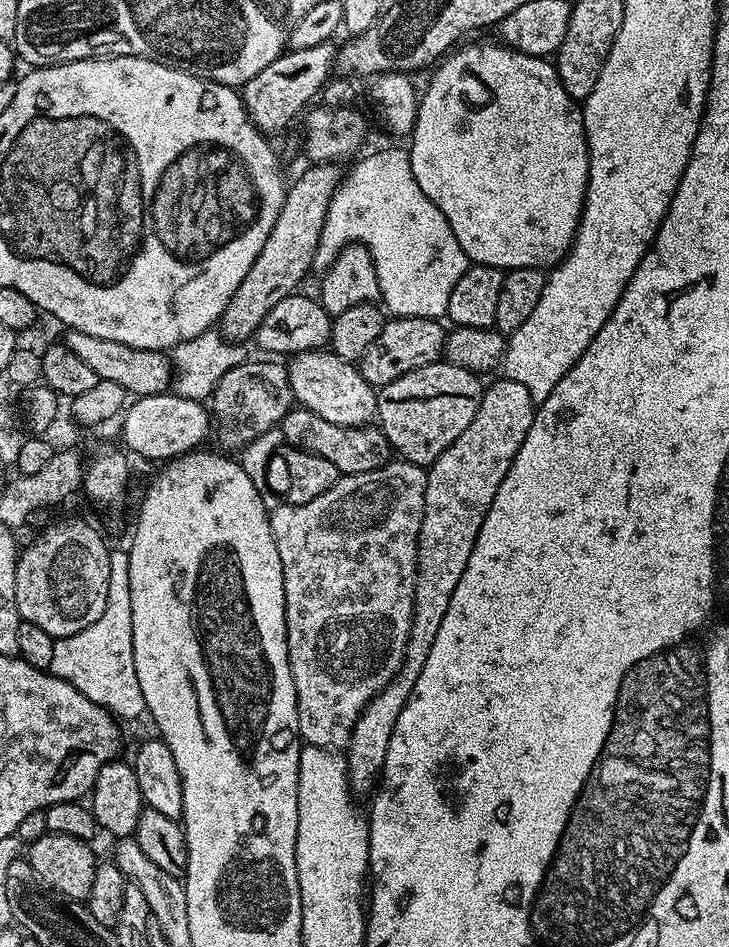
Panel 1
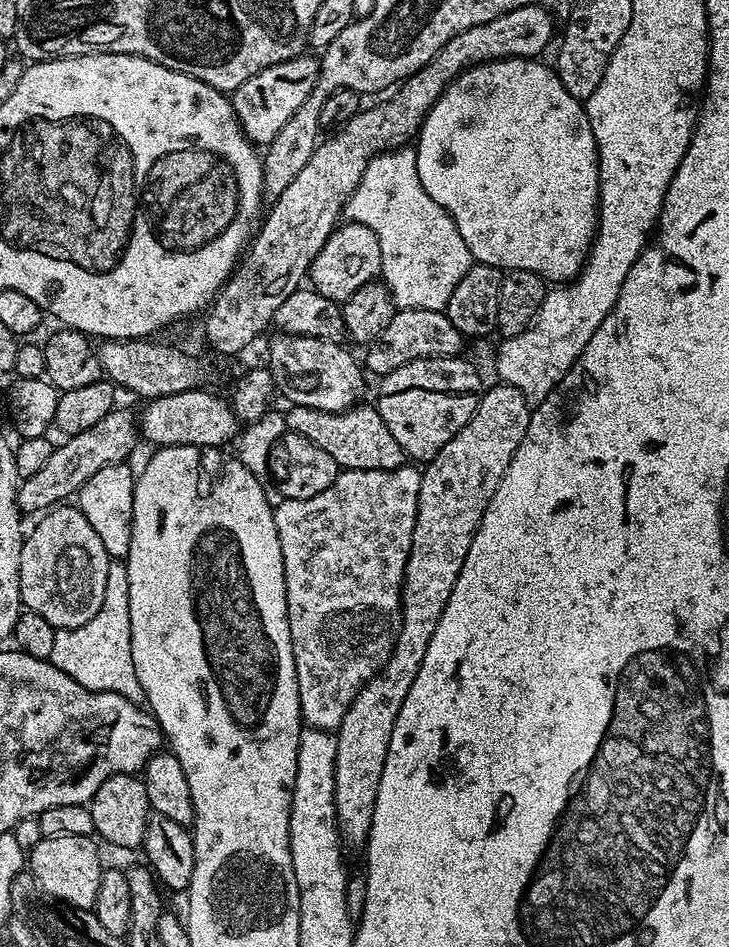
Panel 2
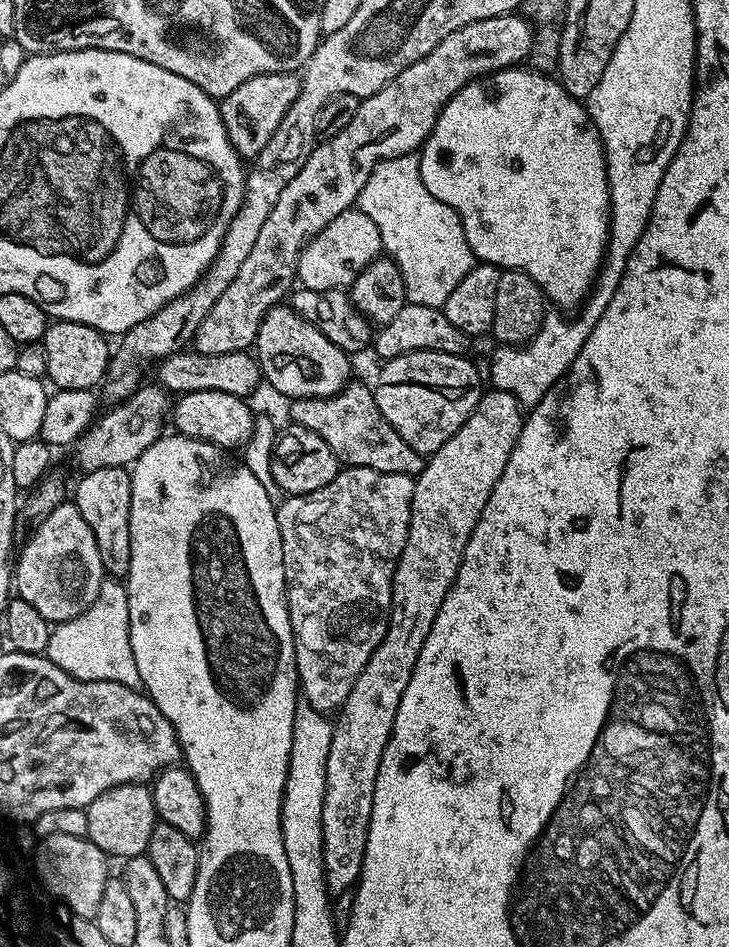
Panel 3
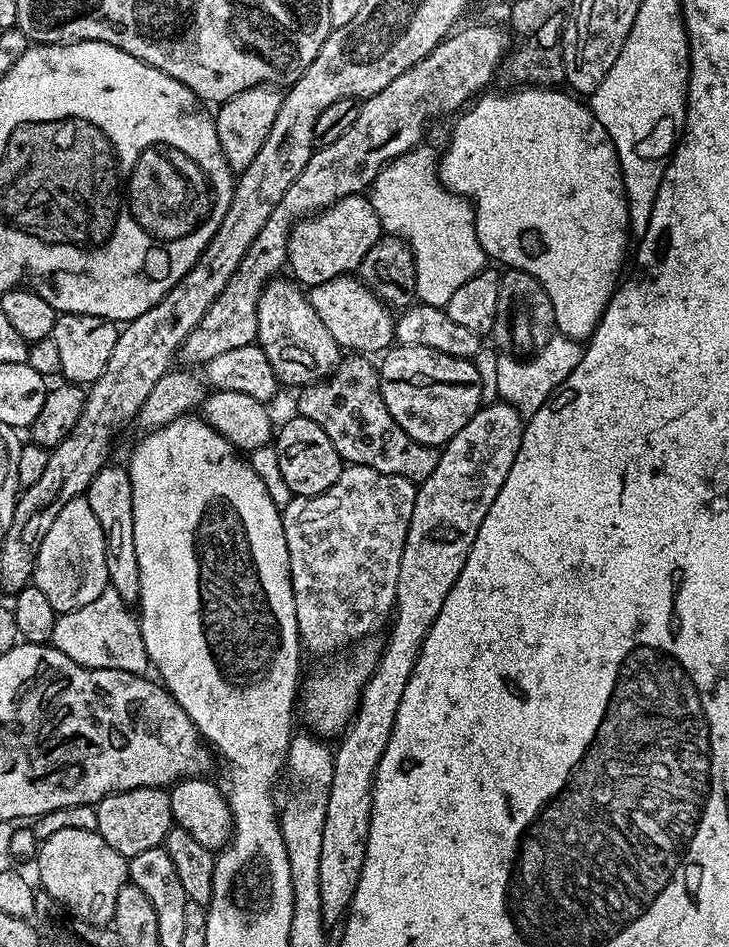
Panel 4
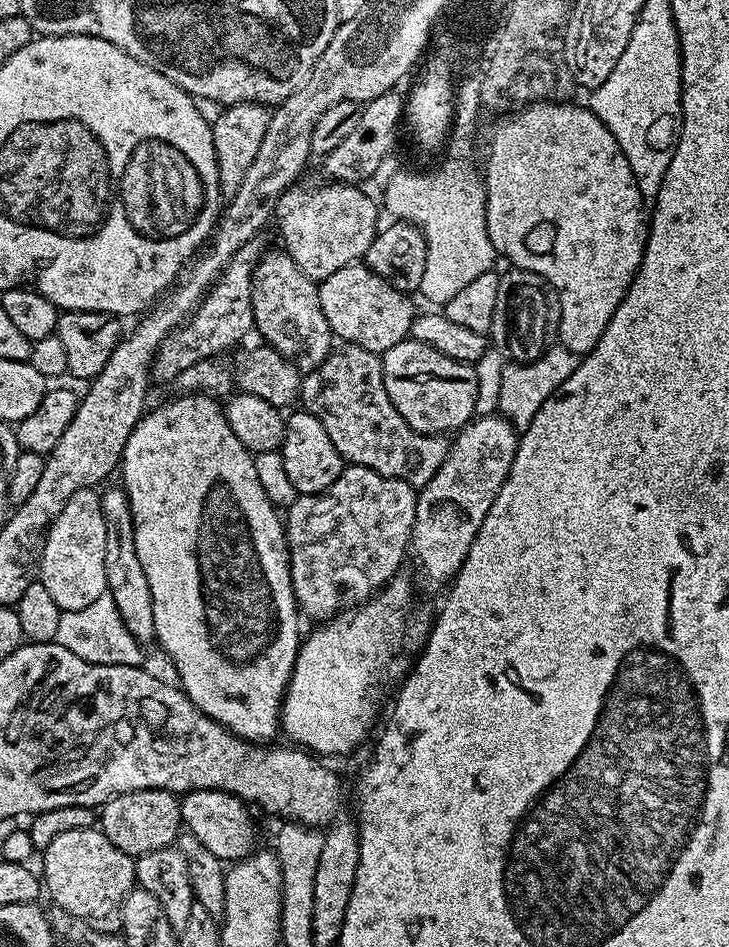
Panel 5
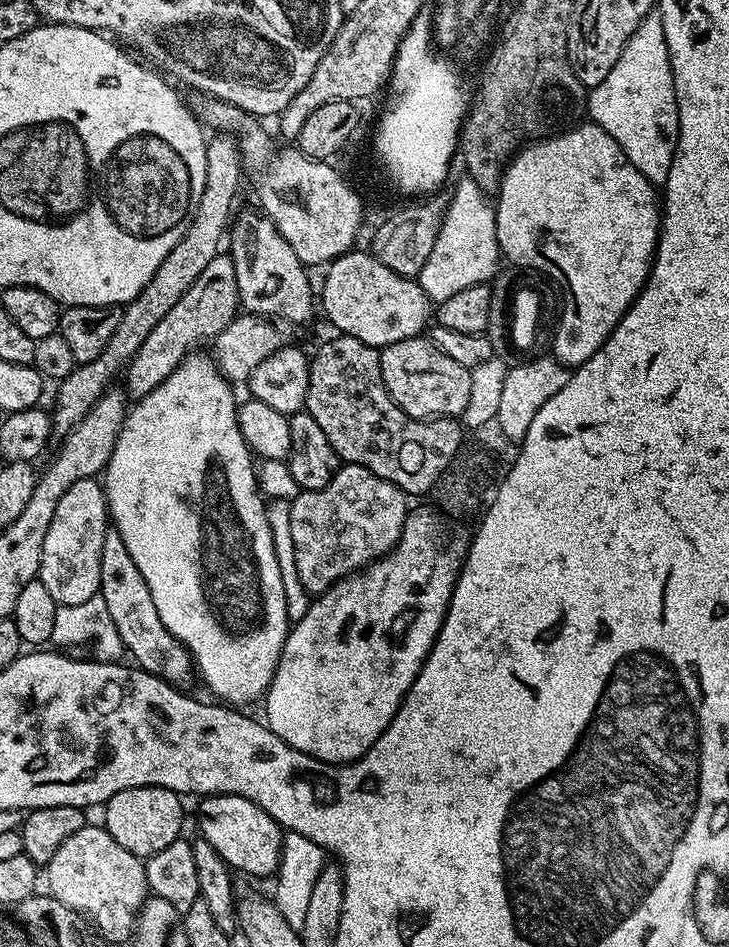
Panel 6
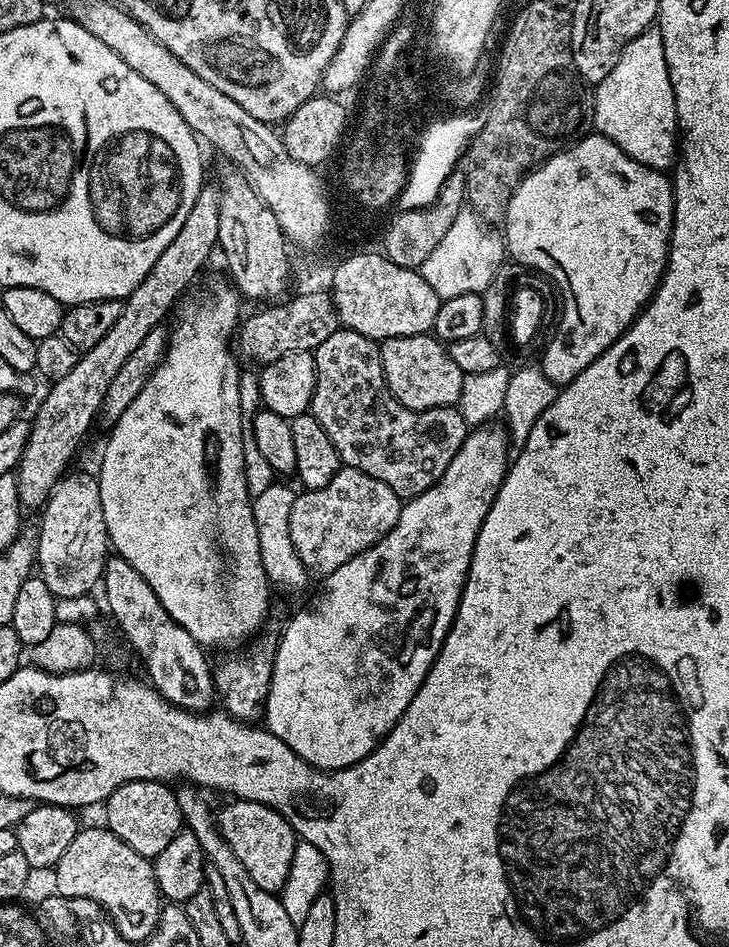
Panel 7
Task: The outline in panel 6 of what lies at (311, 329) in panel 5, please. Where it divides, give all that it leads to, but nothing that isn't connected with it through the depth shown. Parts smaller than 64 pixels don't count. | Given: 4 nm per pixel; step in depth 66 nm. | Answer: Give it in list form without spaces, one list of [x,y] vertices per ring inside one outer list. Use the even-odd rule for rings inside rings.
[[[263,214],[244,216],[234,228],[235,224],[230,232],[230,255],[236,267],[243,311],[254,316],[275,318],[280,322],[289,320],[292,324],[306,323],[312,316],[314,288],[312,292],[312,284],[308,281],[309,269],[298,258],[298,254],[290,250],[290,242],[278,234],[272,221]]]

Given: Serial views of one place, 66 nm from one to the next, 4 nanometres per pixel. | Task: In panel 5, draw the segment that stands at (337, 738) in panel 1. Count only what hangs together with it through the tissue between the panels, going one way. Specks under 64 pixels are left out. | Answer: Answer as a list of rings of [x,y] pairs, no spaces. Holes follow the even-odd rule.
[[[357,464],[345,467],[343,474],[325,492],[319,492],[317,496],[297,495],[296,501],[286,512],[286,535],[288,538],[288,561],[292,563],[292,589],[296,595],[299,611],[305,617],[313,616],[316,622],[320,622],[345,611],[349,606],[359,606],[371,600],[393,576],[401,571],[400,563],[403,562],[404,556],[406,560],[406,553],[412,542],[417,495],[417,489],[411,488],[406,482],[402,482],[398,478],[386,478],[366,466]]]

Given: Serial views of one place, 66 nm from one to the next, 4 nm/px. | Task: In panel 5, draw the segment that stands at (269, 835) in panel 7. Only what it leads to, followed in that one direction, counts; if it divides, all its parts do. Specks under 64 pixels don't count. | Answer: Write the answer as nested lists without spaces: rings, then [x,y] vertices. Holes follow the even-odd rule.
[[[193,790],[179,797],[180,819],[187,835],[198,838],[214,858],[235,862],[251,856],[256,844],[256,824],[248,813],[249,805],[222,790]]]

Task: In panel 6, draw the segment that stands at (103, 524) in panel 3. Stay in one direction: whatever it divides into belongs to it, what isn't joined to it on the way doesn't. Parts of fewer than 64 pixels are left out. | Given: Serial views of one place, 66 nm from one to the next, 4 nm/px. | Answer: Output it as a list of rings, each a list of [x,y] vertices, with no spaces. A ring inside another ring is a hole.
[[[114,530],[104,535],[102,542],[102,566],[100,567],[99,596],[106,598],[106,607],[110,610],[110,618],[118,630],[118,638],[122,638],[124,651],[133,656],[135,667],[162,678],[181,690],[187,689],[188,683],[194,680],[192,655],[180,643],[166,626],[162,626],[162,618],[158,618],[158,610],[154,607],[154,598],[150,598],[150,586],[146,586],[146,578],[138,566],[134,566],[134,558],[130,558],[130,550],[126,550],[126,542]]]

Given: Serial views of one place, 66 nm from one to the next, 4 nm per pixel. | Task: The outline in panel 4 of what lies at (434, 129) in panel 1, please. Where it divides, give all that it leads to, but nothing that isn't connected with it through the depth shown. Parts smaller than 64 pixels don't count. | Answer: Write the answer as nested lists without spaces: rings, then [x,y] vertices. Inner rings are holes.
[[[524,86],[516,90],[520,92],[492,91],[485,91],[471,107],[461,111],[455,117],[457,120],[456,125],[452,128],[452,141],[449,142],[448,149],[442,152],[438,160],[438,179],[449,192],[455,192],[456,195],[467,198],[474,205],[476,233],[485,257],[492,259],[493,256],[497,260],[497,262],[495,261],[497,265],[508,264],[504,266],[534,277],[544,287],[548,295],[550,316],[556,319],[555,331],[559,335],[568,336],[577,342],[587,341],[598,326],[610,298],[617,290],[622,273],[625,271],[624,255],[627,252],[629,255],[630,252],[630,244],[628,248],[628,236],[630,237],[628,194],[624,191],[624,179],[620,173],[620,163],[616,157],[614,142],[608,136],[602,122],[598,122],[591,107],[587,103],[579,104],[576,101],[579,99],[567,91],[557,90],[552,86]]]

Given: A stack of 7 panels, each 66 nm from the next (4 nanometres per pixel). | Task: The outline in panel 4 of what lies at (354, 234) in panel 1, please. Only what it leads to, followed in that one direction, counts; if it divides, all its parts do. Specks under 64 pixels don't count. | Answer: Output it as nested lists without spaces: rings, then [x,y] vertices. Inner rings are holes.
[[[421,142],[384,166],[376,175],[370,189],[370,199],[380,219],[381,229],[405,241],[412,249],[416,260],[416,300],[422,304],[447,309],[450,298],[465,282],[470,282],[486,266],[486,257],[478,242],[476,233],[476,213],[473,205],[465,197],[449,192],[440,183],[438,172],[438,152]]]

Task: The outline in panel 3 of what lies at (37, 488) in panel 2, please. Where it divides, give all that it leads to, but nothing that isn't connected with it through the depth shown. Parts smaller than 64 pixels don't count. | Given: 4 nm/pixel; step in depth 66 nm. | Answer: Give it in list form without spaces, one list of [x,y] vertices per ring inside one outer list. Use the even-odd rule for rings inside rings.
[[[159,383],[147,384],[137,388],[128,399],[117,403],[105,416],[103,413],[80,437],[74,451],[80,455],[81,473],[103,468],[128,468],[154,441],[160,439],[169,423],[174,400]]]

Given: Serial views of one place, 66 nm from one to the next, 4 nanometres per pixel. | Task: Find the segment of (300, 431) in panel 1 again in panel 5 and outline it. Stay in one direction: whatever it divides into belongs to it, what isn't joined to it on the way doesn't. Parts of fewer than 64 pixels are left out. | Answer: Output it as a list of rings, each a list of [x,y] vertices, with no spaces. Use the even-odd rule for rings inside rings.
[[[357,344],[333,347],[327,358],[301,379],[298,400],[304,403],[303,411],[322,422],[330,442],[334,442],[334,450],[349,465],[366,466],[419,490],[438,474],[438,466],[448,457],[450,444],[443,435],[427,436],[414,430],[394,410],[390,394],[386,394],[381,357]]]

